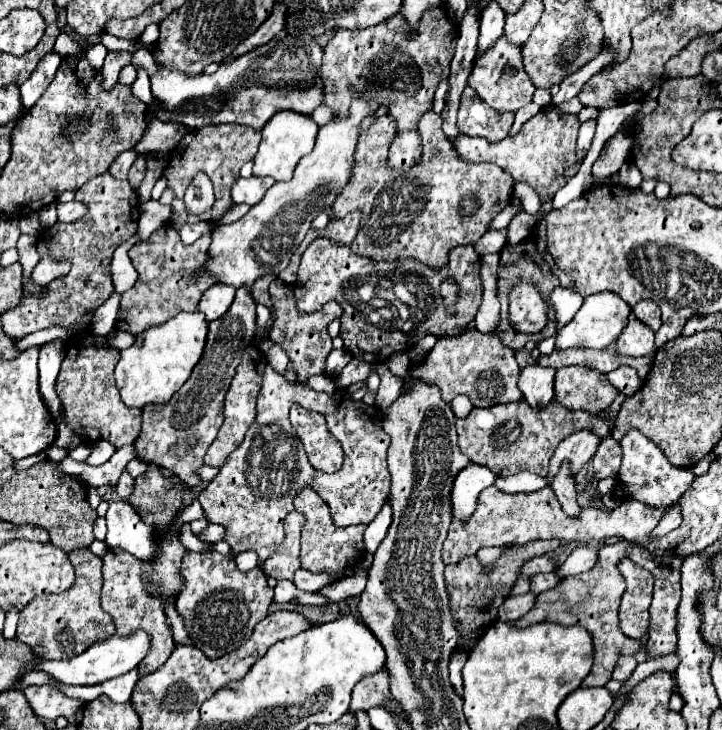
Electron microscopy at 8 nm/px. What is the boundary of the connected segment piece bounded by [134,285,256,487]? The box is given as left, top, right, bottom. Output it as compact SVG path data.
M248 287L236 289L234 303L216 321L210 323L206 347L202 359L194 367L188 381L172 395L166 405L146 405L142 409L142 433L134 441L136 459L144 463L156 463L174 471L190 487L202 485L198 469L204 465L206 445L216 439L216 433L224 421L222 405L230 387L230 379L240 361L244 347L252 343L256 335L256 301L248 295Z

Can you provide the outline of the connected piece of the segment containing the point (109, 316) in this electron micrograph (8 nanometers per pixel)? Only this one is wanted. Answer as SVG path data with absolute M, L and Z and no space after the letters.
M114 291L108 301L96 309L94 313L94 323L92 323L92 331L94 333L100 333L100 335L108 335L112 329L114 329L114 321L116 321L116 315L118 315L118 305L120 305L120 299L122 299L122 293Z

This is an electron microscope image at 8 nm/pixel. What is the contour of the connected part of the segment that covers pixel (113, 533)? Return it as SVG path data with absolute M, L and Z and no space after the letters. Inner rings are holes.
M112 501L106 513L108 535L106 543L110 547L120 547L138 559L152 559L156 551L156 539L152 537L152 527L144 525L140 515L130 507L128 501Z

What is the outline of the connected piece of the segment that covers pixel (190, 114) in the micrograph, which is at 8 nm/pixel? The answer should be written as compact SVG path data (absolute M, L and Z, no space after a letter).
M290 35L276 37L266 45L222 63L214 75L202 73L188 77L184 73L164 71L156 67L148 49L140 47L132 53L132 65L136 70L144 67L148 71L154 99L162 105L162 111L150 107L152 115L162 121L190 125L192 129L200 129L210 123L238 123L262 129L264 123L282 109L310 115L322 103L320 61L322 47L312 37Z

